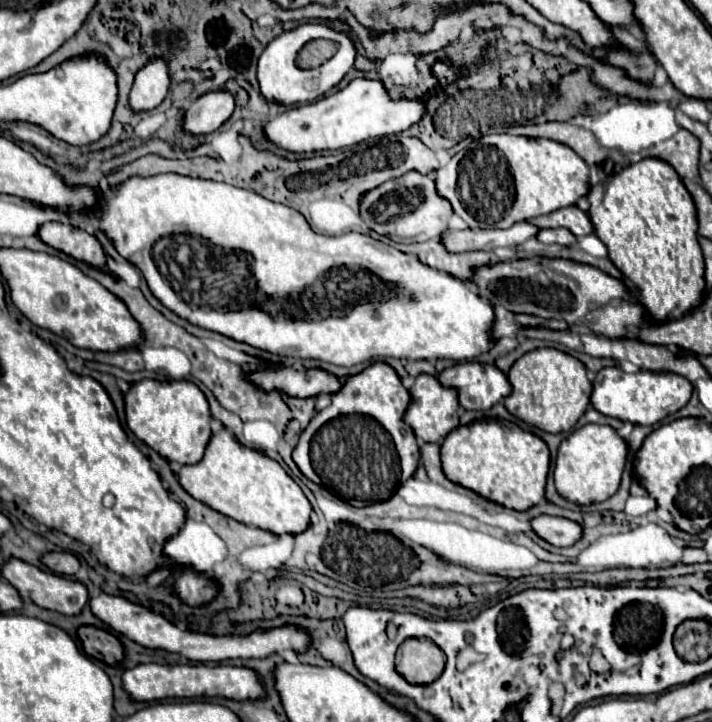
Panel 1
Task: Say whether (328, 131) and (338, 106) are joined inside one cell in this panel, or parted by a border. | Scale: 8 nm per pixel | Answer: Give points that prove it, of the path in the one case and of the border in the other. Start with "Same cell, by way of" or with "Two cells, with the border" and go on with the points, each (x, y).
Same cell, by way of (332, 119)

